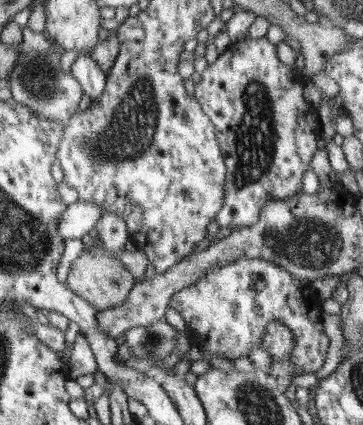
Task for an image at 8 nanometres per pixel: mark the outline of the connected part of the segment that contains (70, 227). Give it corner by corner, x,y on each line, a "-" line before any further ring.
77,201
62,211
62,215
58,217
58,232
63,239
81,239
84,234
96,228
96,221
102,217
102,213
102,206

